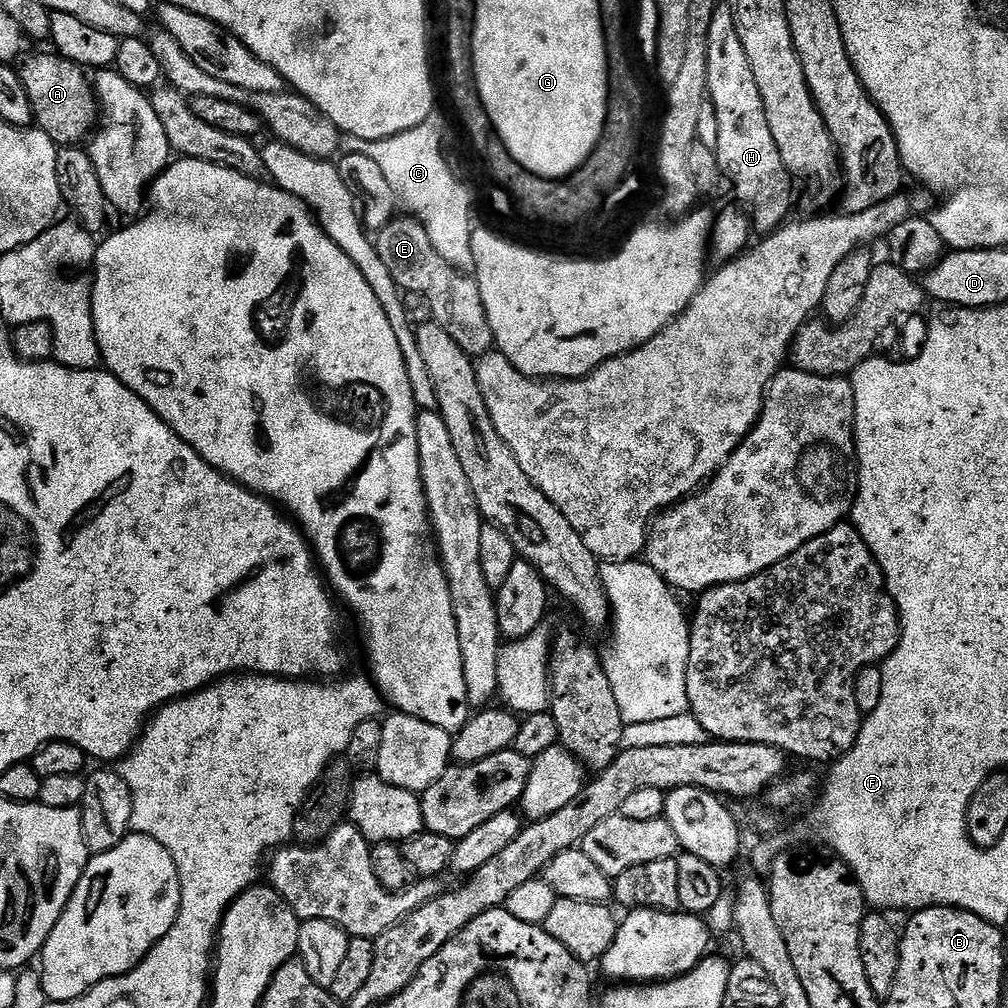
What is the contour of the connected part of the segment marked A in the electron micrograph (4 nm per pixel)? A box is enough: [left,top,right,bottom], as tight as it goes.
[18,52,100,147]

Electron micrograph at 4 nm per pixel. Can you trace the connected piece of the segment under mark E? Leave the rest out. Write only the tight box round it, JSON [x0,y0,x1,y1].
[374,214,493,358]

